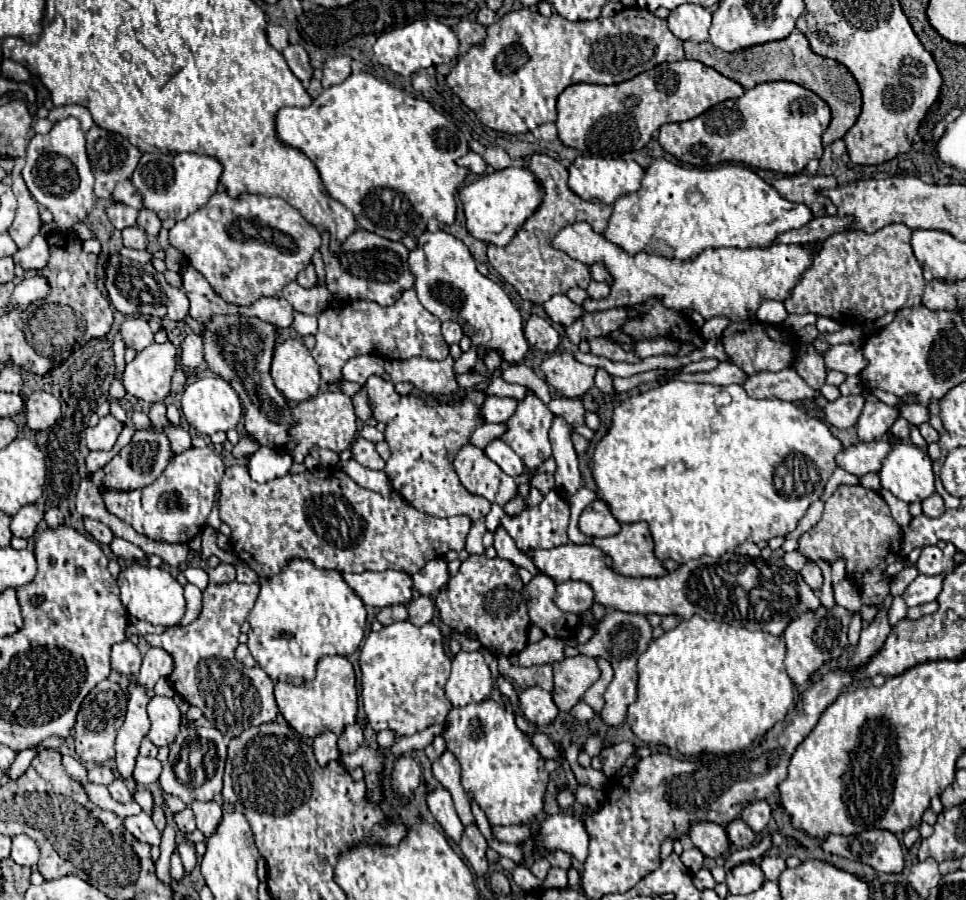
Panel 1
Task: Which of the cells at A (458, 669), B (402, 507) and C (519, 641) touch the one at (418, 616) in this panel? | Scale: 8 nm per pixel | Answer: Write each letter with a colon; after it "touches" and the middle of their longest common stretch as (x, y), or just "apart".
A: apart
B: apart
C: touches (435, 607)

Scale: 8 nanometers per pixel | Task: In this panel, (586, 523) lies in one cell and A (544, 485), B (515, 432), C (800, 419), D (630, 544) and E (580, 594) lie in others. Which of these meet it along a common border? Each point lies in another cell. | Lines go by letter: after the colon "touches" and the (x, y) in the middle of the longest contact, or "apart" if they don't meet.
A: apart
B: apart
C: touches (610, 509)
D: touches (609, 535)
E: apart

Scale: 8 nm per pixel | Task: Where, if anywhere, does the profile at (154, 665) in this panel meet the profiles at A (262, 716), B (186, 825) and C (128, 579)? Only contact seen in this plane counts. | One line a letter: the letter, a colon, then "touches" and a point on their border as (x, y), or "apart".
A: touches (169, 654)
B: apart
C: apart

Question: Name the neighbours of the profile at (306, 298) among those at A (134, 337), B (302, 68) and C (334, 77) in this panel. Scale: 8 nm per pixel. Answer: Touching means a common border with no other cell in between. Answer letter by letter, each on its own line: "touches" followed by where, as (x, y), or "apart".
A: apart
B: apart
C: apart

